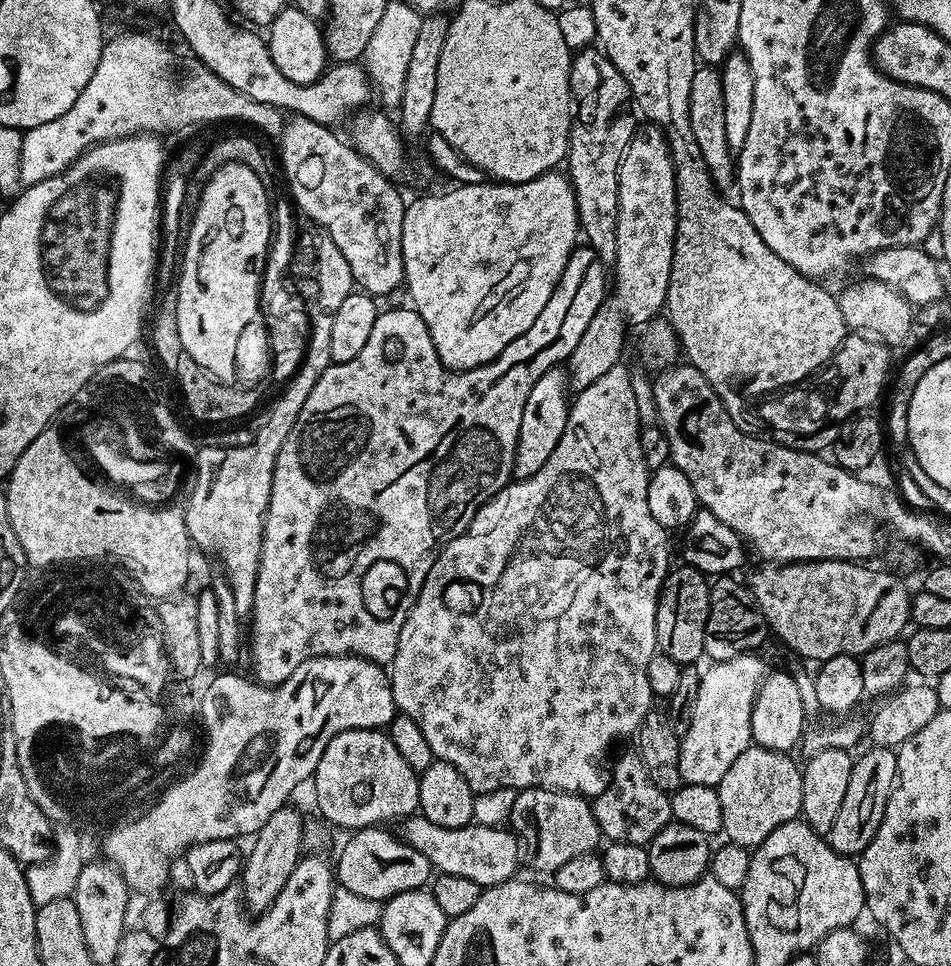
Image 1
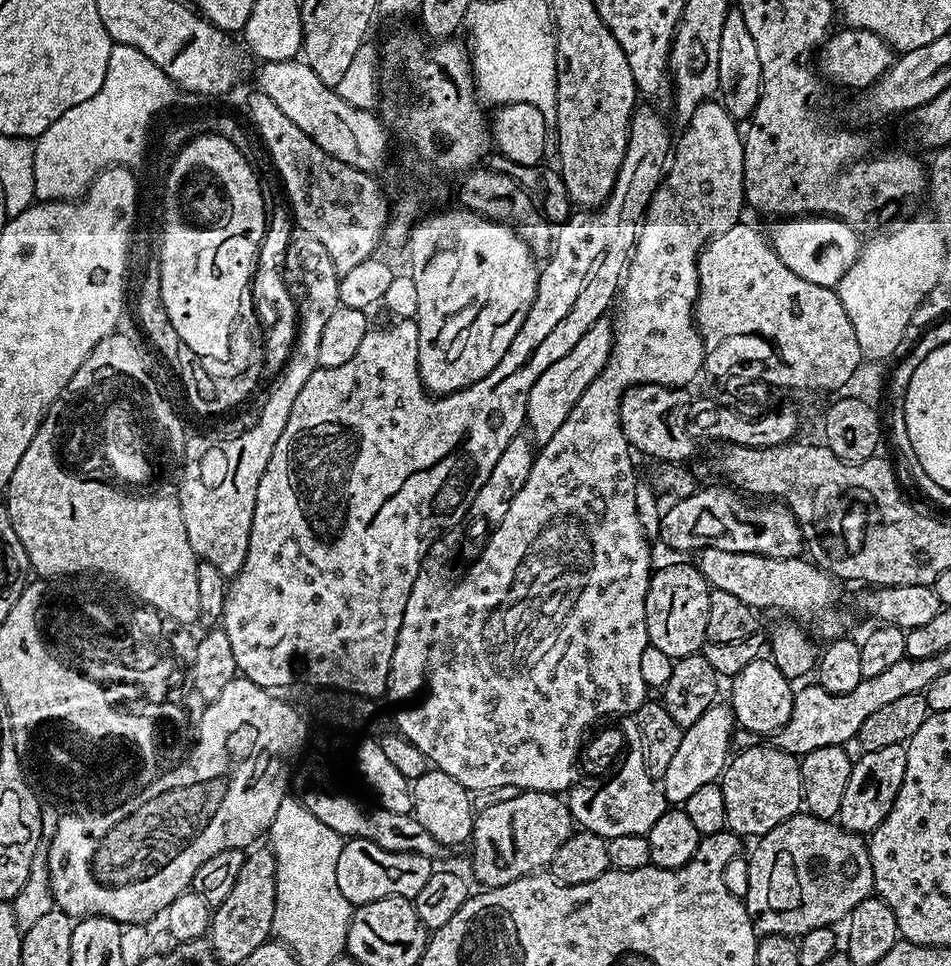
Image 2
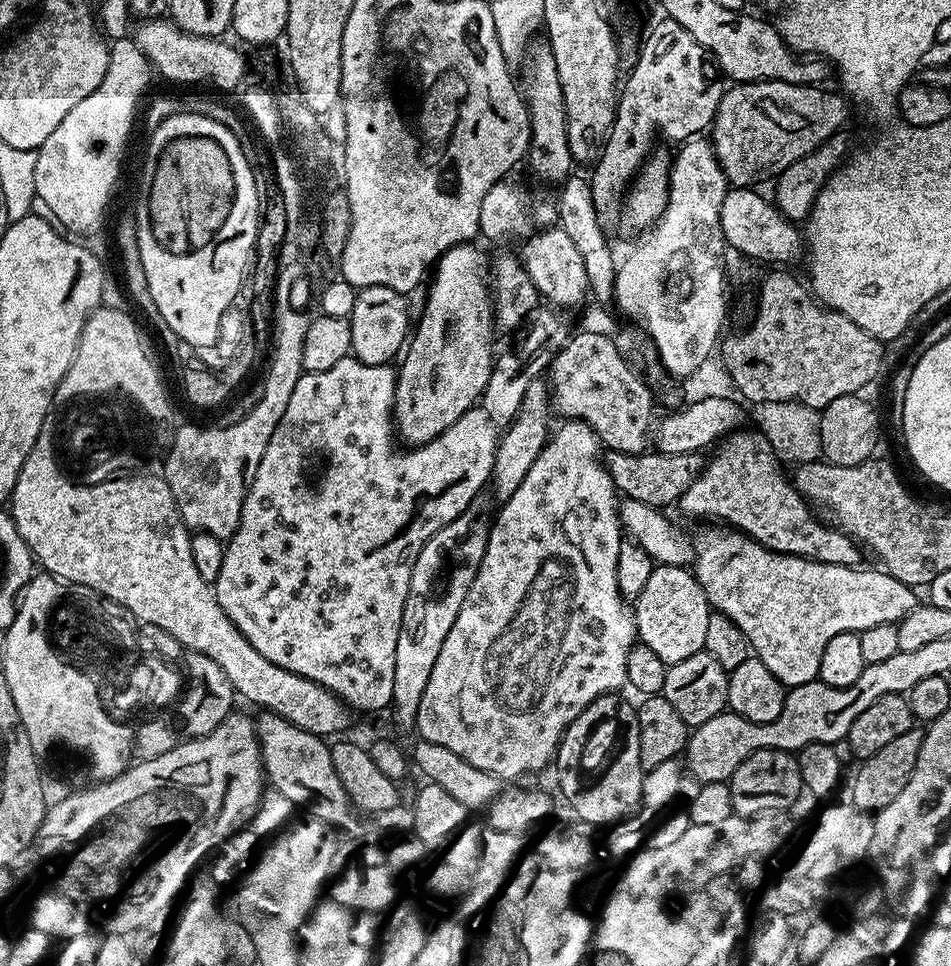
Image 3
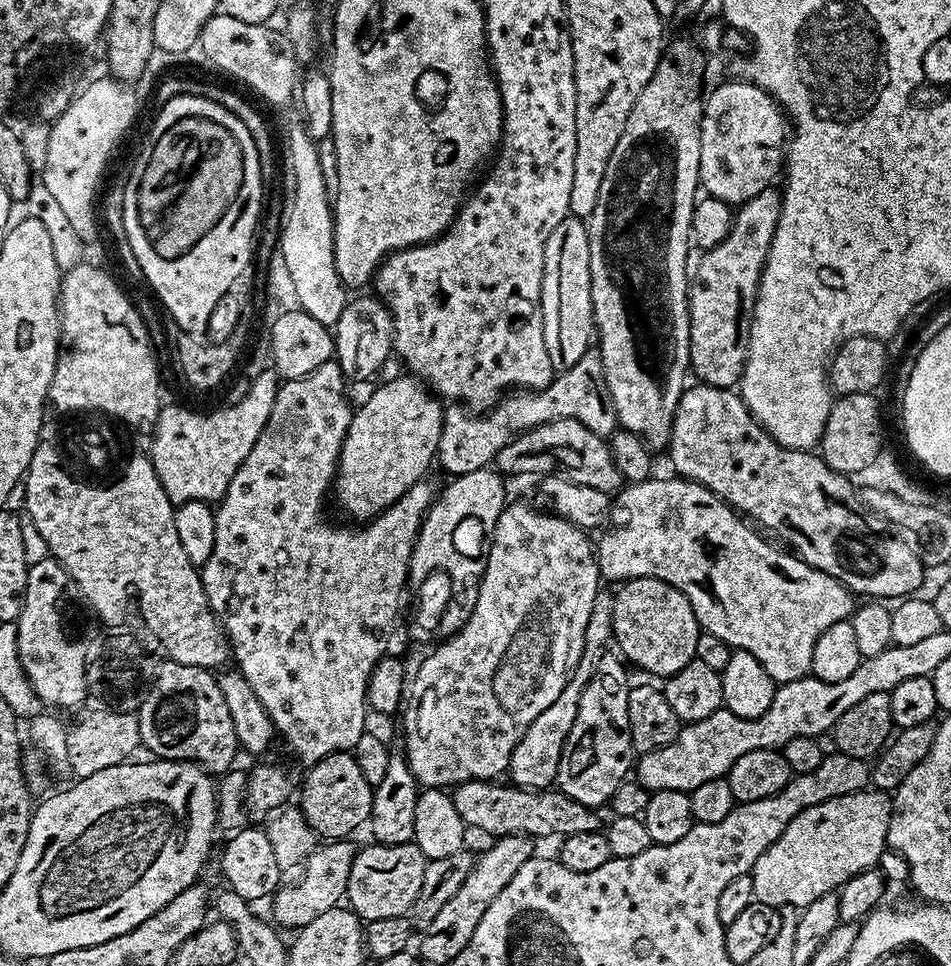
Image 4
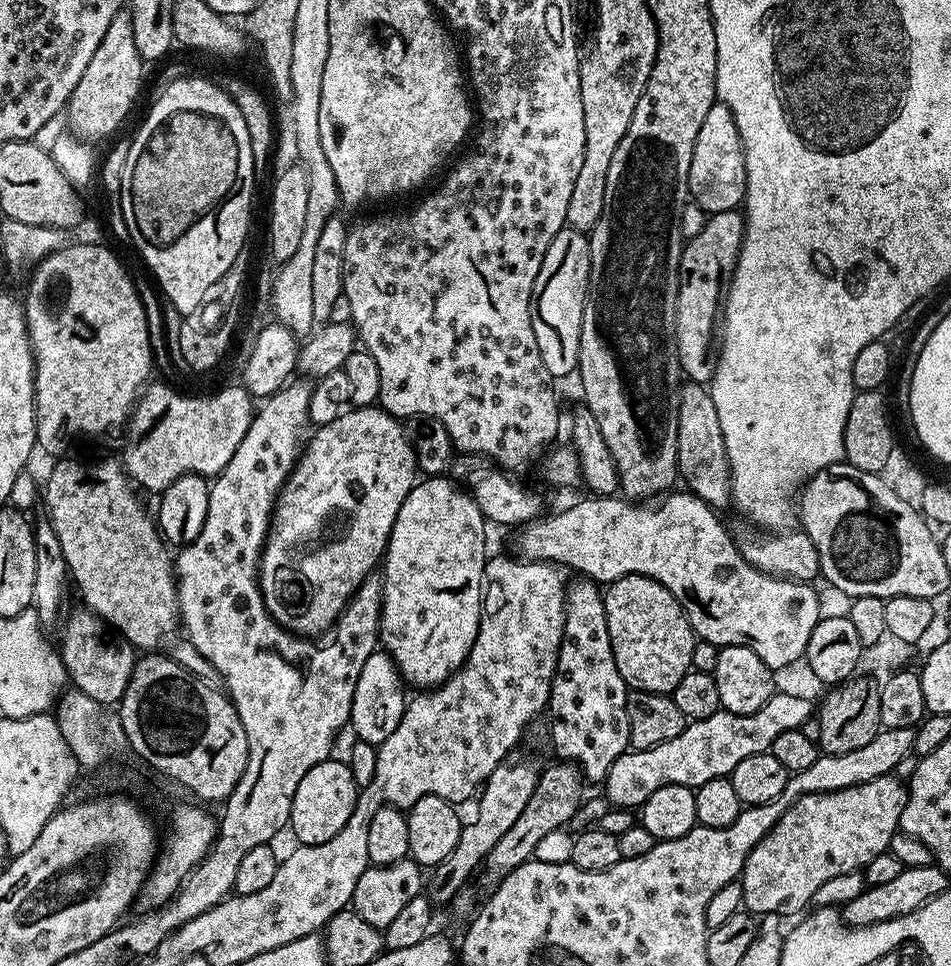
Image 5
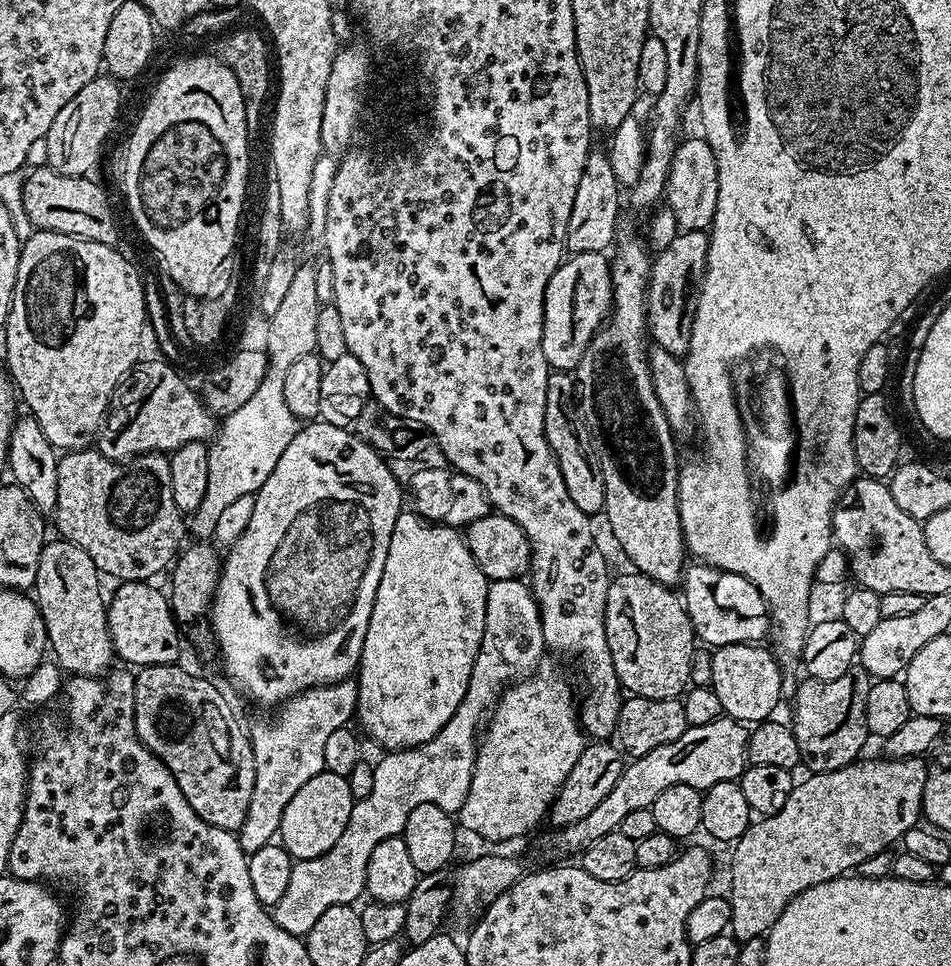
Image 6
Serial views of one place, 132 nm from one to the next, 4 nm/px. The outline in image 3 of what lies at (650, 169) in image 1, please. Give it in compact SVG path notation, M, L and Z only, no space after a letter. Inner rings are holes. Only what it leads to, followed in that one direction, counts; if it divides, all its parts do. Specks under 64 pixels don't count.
M529 379L526 386L524 400L508 429L500 438L500 443L496 446L496 457L490 475L491 487L496 487L497 501L503 502L510 499L514 490L522 486L522 478L534 466L538 454L548 443L550 427L548 428L548 416L550 417L550 388L543 379Z

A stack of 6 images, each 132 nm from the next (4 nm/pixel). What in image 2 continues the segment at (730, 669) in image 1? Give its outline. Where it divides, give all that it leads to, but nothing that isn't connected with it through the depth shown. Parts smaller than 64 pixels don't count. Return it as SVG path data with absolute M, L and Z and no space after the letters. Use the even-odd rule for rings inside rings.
M717 702L694 722L694 726L684 729L682 743L662 781L664 799L669 805L682 806L690 794L695 794L701 786L715 784L724 775L724 769L730 759L732 748L732 733L734 731L734 717L731 707L727 703Z

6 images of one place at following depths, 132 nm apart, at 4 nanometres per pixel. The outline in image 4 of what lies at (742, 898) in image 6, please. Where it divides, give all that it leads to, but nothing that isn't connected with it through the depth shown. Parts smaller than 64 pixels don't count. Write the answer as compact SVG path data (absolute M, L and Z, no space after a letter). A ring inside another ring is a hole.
M873 788L827 799L800 811L754 862L750 875L755 899L778 910L783 904L802 910L816 898L837 891L854 874L879 863L887 847L891 817L891 795Z

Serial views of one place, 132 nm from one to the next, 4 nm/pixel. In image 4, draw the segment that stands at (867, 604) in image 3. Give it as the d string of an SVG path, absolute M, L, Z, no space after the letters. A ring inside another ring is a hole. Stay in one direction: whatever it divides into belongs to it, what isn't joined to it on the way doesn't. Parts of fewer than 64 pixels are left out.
M683 478L656 479L620 488L618 497L624 503L624 528L610 529L595 545L601 577L615 582L658 578L686 594L703 631L722 638L733 650L754 654L777 685L809 675L814 642L830 626L848 620L854 611L851 589L838 582L838 578L830 578L830 574L810 566L807 559L775 543L767 544L765 537L741 513L706 486Z

